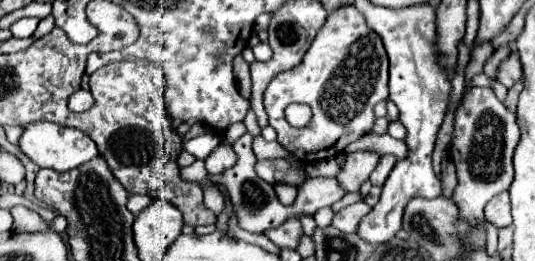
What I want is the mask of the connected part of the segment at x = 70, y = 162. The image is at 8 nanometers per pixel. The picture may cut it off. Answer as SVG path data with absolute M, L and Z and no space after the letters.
M48 121L28 125L28 129L24 129L24 135L20 137L18 147L38 167L46 167L46 169L54 169L54 171L70 171L70 169L76 169L76 167L92 161L94 157L98 157L98 149L86 133L82 133L80 129L72 129L72 127L52 125Z

